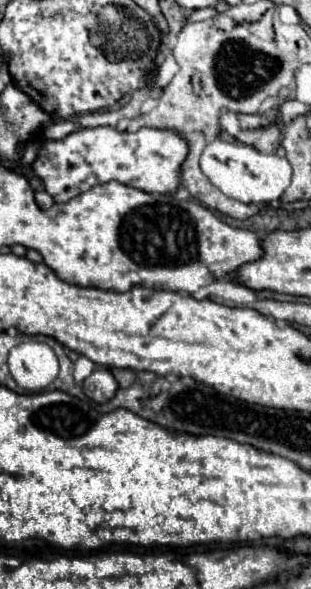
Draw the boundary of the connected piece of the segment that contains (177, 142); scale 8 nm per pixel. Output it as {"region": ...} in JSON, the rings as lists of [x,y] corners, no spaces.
{"region":[[[112,126],[82,128],[62,140],[46,140],[40,158],[34,162],[34,174],[42,178],[44,190],[54,202],[70,198],[110,180],[144,190],[144,192],[174,192],[180,184],[178,172],[188,154],[186,142],[172,130],[140,128],[138,132],[116,132]]]}

